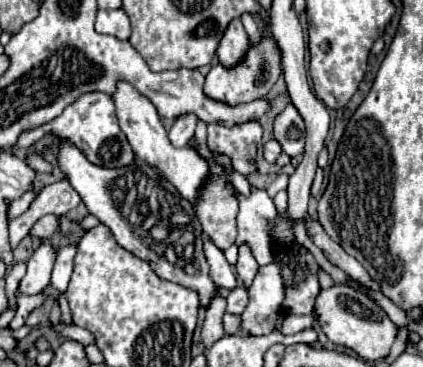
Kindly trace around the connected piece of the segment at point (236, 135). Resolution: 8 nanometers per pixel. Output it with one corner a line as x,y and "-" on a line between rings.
258,121
222,127
218,123
208,125
208,147
210,151
220,151
232,159
234,171
244,177
258,171
256,149
262,141
262,125

